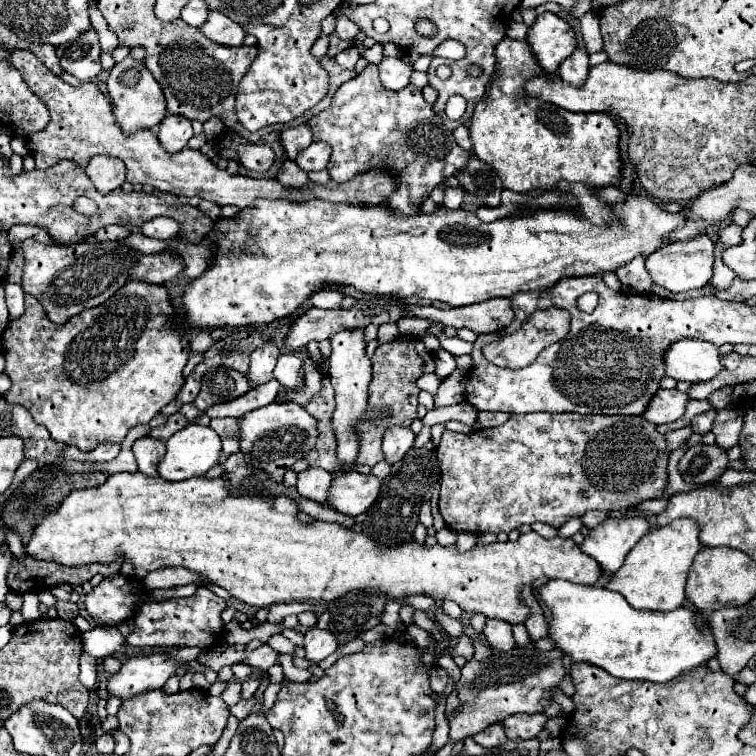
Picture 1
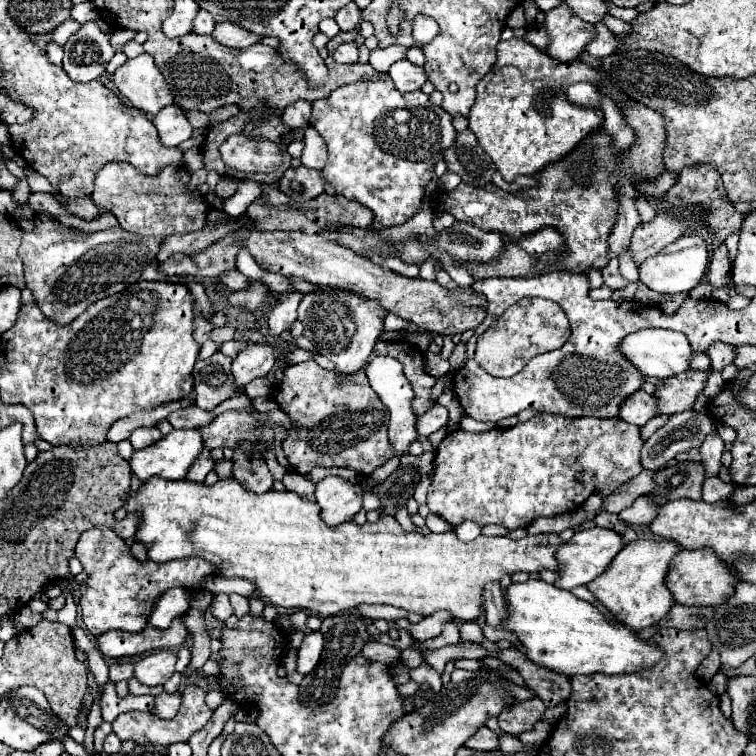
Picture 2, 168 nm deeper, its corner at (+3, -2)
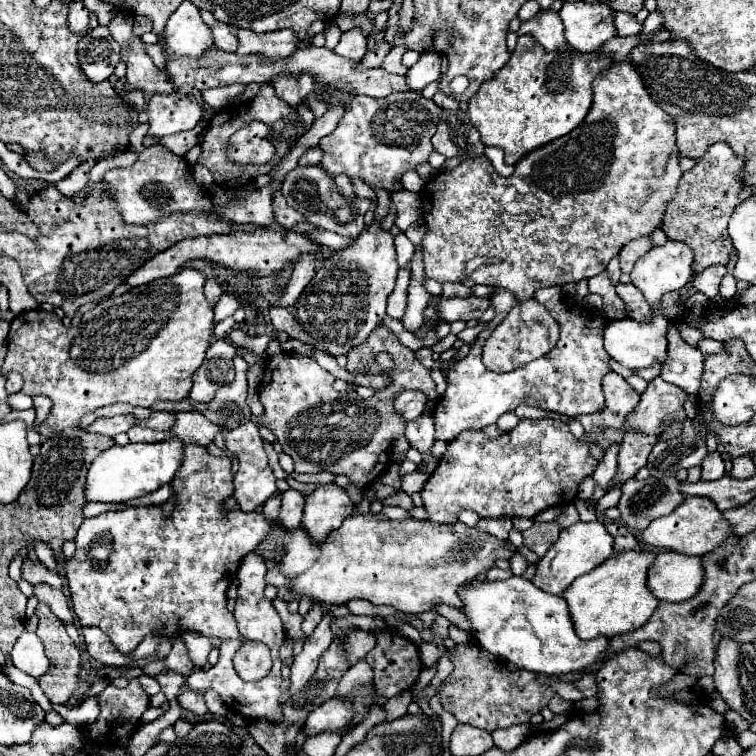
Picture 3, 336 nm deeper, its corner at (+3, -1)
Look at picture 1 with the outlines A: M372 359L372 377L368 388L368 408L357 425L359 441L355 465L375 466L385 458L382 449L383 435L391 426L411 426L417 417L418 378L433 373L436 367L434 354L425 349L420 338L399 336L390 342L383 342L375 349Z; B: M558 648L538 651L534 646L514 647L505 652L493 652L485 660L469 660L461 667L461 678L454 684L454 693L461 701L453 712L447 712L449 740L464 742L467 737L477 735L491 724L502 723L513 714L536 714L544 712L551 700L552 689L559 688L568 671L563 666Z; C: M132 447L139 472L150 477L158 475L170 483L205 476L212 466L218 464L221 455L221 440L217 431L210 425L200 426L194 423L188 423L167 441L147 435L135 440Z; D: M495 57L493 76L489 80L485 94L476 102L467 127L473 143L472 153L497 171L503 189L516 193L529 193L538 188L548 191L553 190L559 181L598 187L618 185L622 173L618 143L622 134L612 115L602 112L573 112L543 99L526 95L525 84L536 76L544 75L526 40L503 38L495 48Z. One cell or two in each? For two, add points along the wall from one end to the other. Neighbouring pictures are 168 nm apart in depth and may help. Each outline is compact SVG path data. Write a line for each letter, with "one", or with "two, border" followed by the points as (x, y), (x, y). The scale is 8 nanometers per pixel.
A: one
B: one
C: two, border (166, 441), (164, 454), (155, 463), (155, 469), (158, 474)
D: one

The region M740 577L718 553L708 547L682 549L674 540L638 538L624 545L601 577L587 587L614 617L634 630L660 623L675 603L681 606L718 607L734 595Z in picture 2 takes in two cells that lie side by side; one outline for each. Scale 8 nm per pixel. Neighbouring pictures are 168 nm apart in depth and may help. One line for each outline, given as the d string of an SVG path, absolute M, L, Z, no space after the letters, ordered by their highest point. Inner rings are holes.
M638 538L625 544L609 568L602 572L601 577L589 582L587 587L596 600L614 617L621 619L626 627L631 626L634 630L648 628L660 623L675 605L674 597L666 586L666 578L670 563L680 550L682 547L674 540Z
M708 547L696 550L682 549L674 556L668 570L666 586L681 606L718 607L734 595L740 577L731 565L727 565L718 553Z

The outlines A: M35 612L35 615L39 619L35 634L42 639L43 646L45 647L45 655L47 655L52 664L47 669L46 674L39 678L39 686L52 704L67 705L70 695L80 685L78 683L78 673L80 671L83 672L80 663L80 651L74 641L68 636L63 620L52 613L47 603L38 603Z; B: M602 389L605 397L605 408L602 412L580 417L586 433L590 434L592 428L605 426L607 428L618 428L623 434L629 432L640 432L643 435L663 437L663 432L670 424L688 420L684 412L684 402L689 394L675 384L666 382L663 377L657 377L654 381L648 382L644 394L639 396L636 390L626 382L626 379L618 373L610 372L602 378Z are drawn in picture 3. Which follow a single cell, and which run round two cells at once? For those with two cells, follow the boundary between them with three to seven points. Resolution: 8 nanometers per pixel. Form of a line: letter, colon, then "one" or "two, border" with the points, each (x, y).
A: one
B: two, border (640, 396), (633, 410), (625, 418), (621, 428)

